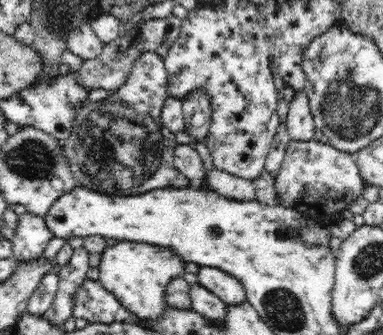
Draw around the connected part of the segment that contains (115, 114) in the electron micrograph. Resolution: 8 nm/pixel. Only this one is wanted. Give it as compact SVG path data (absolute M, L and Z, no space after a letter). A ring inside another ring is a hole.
M142 53L125 83L112 96L84 103L70 137L62 141L78 185L101 194L132 196L193 184L174 165L176 136L161 120L161 109L169 96L167 83L163 59L155 53Z

